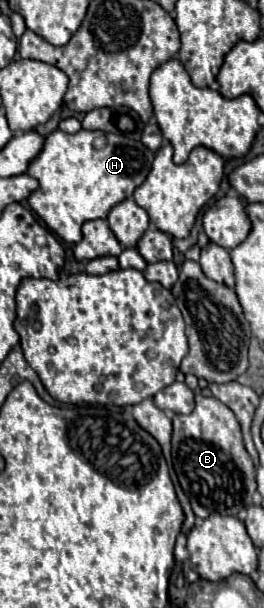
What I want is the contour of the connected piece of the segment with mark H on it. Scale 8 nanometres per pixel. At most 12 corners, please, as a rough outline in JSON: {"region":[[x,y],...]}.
{"region":[[101,130],[45,136],[29,206],[81,242],[147,178],[153,152]]}

